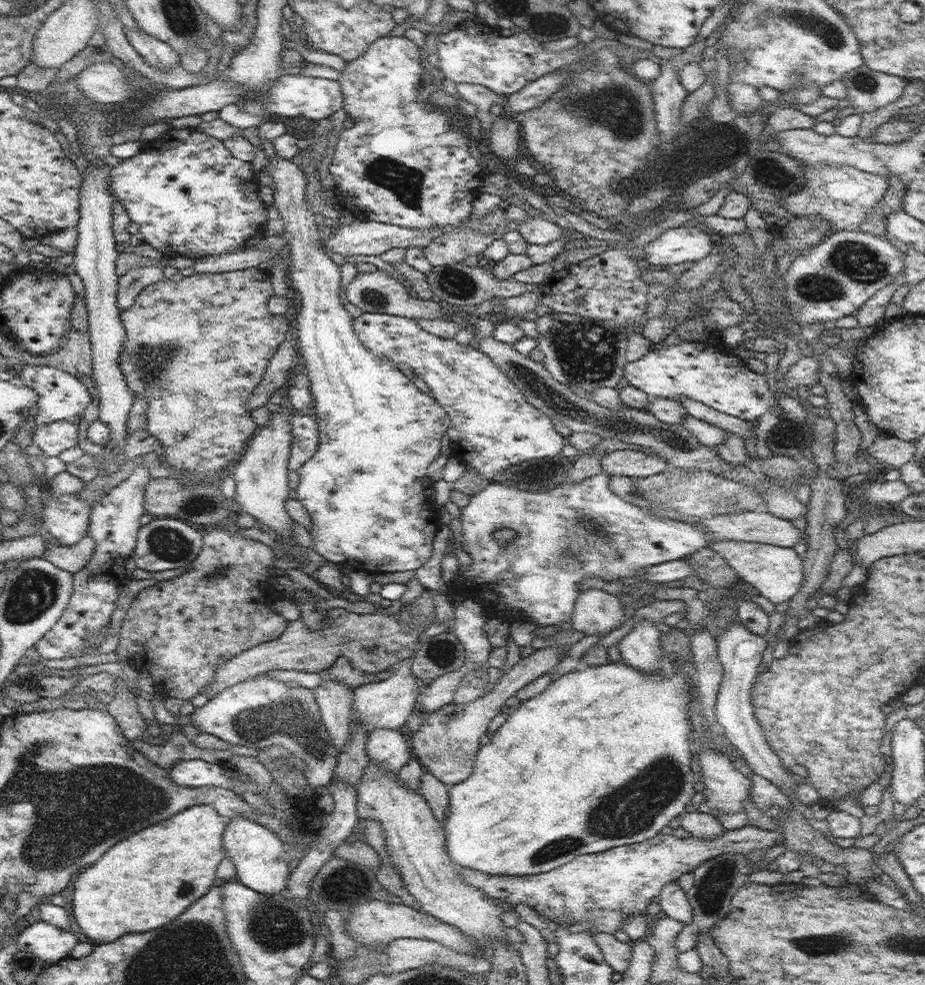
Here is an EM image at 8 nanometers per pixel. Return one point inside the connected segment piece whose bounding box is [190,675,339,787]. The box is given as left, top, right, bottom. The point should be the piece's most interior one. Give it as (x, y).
(260, 711)

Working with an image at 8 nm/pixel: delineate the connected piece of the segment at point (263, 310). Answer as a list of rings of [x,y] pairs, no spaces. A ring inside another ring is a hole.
[[[248,267],[240,270],[224,272],[204,272],[195,273],[183,277],[182,280],[174,282],[170,279],[146,285],[135,298],[134,304],[130,308],[122,309],[120,315],[124,325],[127,339],[121,346],[120,360],[118,366],[122,370],[122,376],[126,379],[126,386],[134,394],[134,398],[144,396],[148,400],[148,411],[146,416],[146,430],[152,434],[156,440],[162,442],[163,448],[160,455],[164,456],[164,462],[170,463],[176,471],[180,471],[187,480],[206,481],[217,480],[219,472],[230,462],[235,462],[245,451],[245,447],[252,441],[254,434],[260,427],[255,424],[248,411],[248,402],[254,390],[258,387],[268,369],[270,359],[278,350],[279,344],[286,338],[288,331],[287,319],[276,317],[269,311],[268,301],[274,294],[272,280],[268,270],[259,267]]]

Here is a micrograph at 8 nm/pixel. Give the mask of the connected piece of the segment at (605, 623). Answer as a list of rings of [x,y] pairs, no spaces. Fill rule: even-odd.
[[[597,584],[581,592],[575,600],[571,624],[584,636],[608,634],[620,626],[624,618],[624,606],[620,599]]]

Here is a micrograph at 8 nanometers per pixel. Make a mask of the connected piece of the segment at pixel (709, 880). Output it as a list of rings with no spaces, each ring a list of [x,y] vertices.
[[[722,853],[716,858],[705,860],[694,871],[694,886],[686,893],[693,911],[693,920],[684,926],[676,937],[676,950],[688,952],[695,948],[700,933],[710,933],[720,920],[731,912],[732,895],[744,884],[749,883],[749,874],[755,869],[751,860],[744,853]]]

